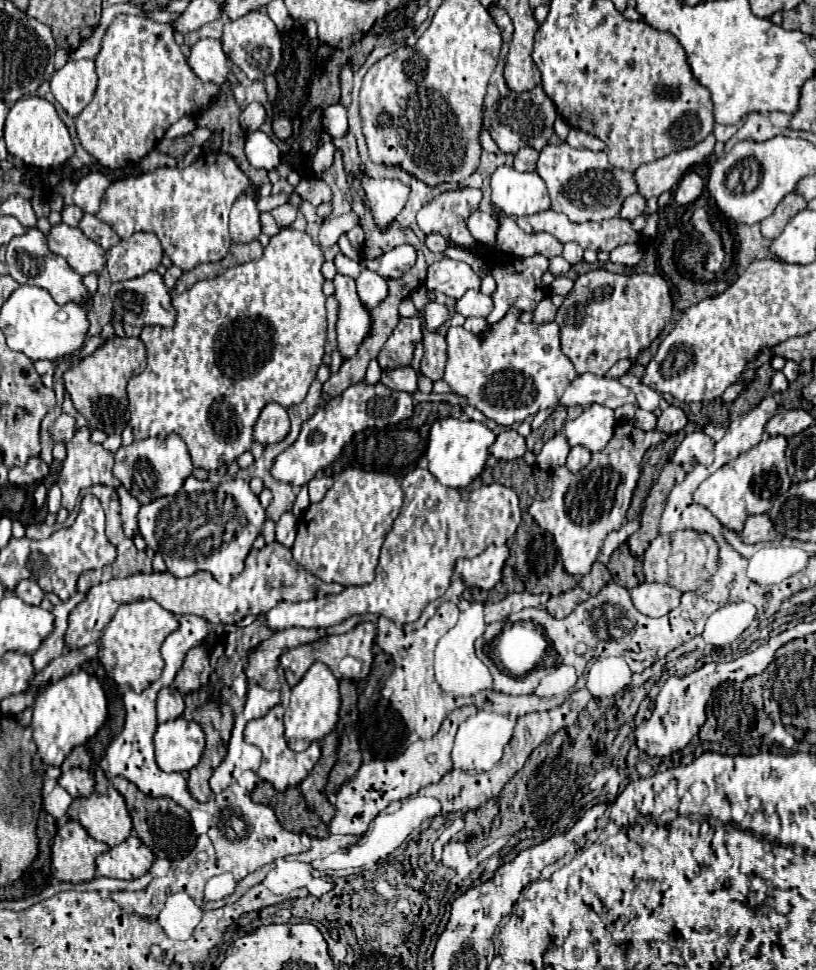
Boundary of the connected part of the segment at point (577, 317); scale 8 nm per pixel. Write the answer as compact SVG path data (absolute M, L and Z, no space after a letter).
M592 270L592 272L586 272L582 276L578 276L578 280L574 282L574 288L566 294L566 300L558 308L558 314L556 314L556 320L554 322L560 326L562 352L570 358L570 362L576 368L576 372L578 374L590 372L590 374L596 374L596 376L604 376L618 360L622 360L622 358L636 360L636 356L640 354L640 350L646 350L652 344L652 340L662 332L662 328L670 322L670 316L672 316L672 298L670 298L670 288L668 288L668 284L666 284L666 280L662 276L658 276L658 274L630 274L630 276L626 276L626 274L612 274L608 270Z

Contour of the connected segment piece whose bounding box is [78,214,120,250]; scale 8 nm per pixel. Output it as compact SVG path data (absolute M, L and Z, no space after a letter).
M84 214L78 228L96 244L100 244L104 250L110 250L112 246L116 246L120 242L118 234L104 222L100 222L96 216L92 214Z

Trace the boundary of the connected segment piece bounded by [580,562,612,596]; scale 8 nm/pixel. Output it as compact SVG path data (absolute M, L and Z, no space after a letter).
M596 562L596 564L592 566L592 570L580 580L580 586L582 586L584 590L588 590L590 596L596 596L610 580L612 580L610 570L608 570L604 564Z

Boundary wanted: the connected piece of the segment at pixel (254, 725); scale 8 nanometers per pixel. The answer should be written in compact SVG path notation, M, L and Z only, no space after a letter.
M278 704L274 706L266 716L262 718L256 718L256 720L250 720L246 724L246 730L244 730L244 740L248 744L254 744L262 750L264 758L262 758L262 764L260 764L260 770L258 770L258 776L266 782L270 782L276 790L284 792L288 786L298 786L308 774L310 770L314 768L314 764L318 762L320 758L320 744L314 742L308 750L304 752L292 752L288 746L286 746L286 740L284 740L284 726L282 726L282 716L284 716L284 706Z

